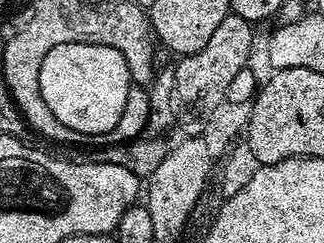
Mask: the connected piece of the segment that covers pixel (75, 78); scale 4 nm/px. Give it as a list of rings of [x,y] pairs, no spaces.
[[[62,43],[42,59],[40,90],[50,111],[62,119],[73,133],[87,133],[99,138],[107,135],[122,119],[122,107],[126,107],[128,90],[134,78],[128,74],[130,62],[114,47],[90,43]]]

